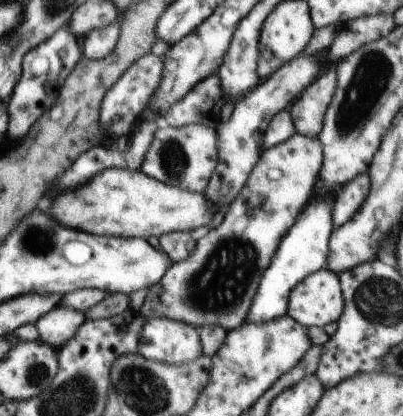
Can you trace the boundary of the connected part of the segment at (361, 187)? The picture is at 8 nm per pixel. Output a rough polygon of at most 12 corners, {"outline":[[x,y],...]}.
{"outline":[[361,173],[337,193],[333,225],[353,217],[369,193],[369,175]]}

